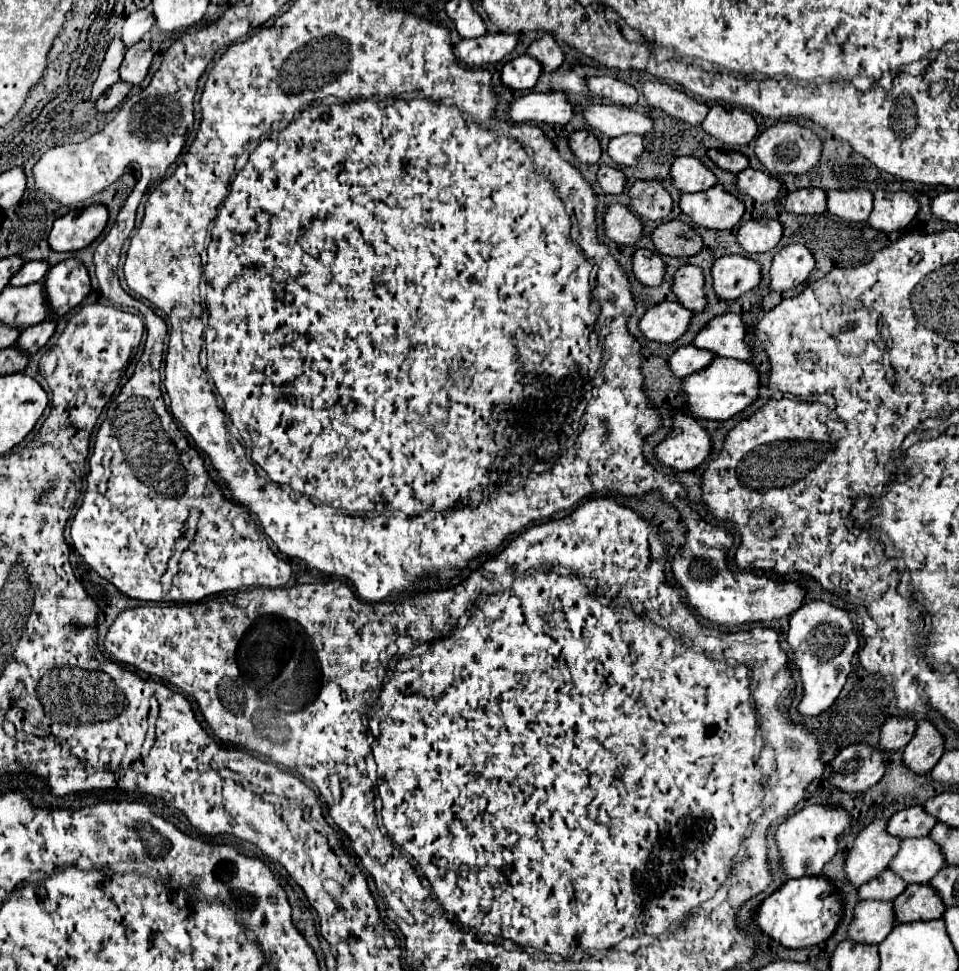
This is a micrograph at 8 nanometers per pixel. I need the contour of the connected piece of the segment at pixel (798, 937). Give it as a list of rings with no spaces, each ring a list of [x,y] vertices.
[[[825,875],[789,879],[779,891],[775,891],[771,897],[767,897],[761,903],[761,907],[755,913],[755,921],[765,935],[773,937],[785,947],[799,949],[799,947],[817,945],[835,933],[843,917],[843,899],[839,895],[827,897],[831,889],[833,883]]]

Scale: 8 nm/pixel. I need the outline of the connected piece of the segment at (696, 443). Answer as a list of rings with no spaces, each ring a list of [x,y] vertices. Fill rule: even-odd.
[[[681,411],[673,415],[673,421],[675,429],[655,449],[657,459],[675,471],[689,471],[699,467],[713,449],[707,429],[697,419]]]

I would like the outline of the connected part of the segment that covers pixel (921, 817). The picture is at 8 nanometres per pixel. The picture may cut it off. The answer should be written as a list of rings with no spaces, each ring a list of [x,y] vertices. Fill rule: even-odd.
[[[913,805],[913,807],[901,809],[893,815],[889,825],[887,825],[887,831],[891,835],[901,837],[901,839],[905,839],[905,837],[925,837],[925,835],[929,835],[929,831],[933,829],[935,823],[937,821],[931,815],[925,815],[923,805]]]

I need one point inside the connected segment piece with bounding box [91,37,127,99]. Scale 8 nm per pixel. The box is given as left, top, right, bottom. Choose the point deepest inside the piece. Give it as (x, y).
(109, 73)

